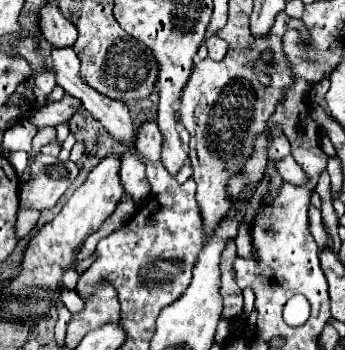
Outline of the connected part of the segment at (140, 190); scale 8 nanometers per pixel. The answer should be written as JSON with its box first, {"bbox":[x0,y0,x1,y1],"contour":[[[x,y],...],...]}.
{"bbox":[120,152,148,204],"contour":[[[132,152],[122,154],[120,184],[124,192],[128,192],[136,200],[136,204],[142,204],[144,198],[148,198],[148,180],[144,174],[144,164],[138,158],[134,158]]]}

